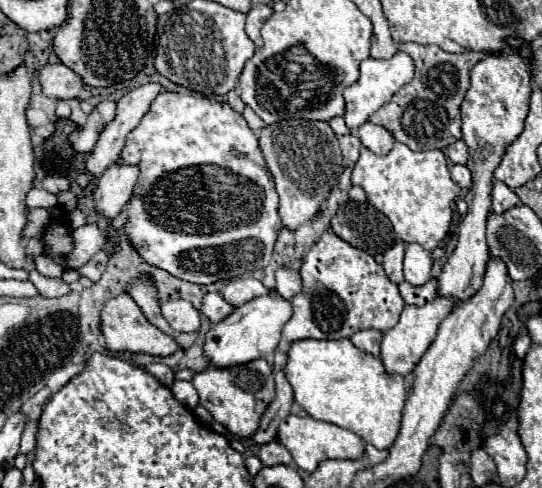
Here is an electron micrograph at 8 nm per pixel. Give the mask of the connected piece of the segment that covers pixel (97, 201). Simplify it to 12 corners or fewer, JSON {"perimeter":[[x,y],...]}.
{"perimeter":[[114,163],[94,193],[102,219],[114,221],[132,197],[136,167]]}

